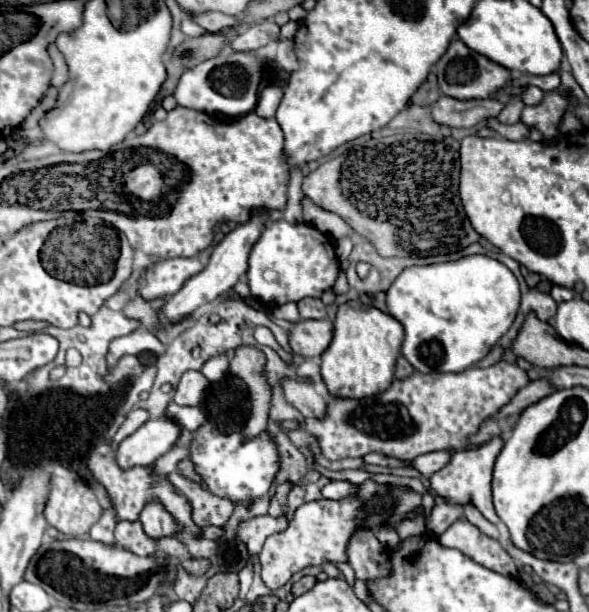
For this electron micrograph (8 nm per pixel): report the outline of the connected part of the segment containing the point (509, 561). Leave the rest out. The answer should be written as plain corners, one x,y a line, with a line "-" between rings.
459,518
455,524
451,524
449,530
439,536
439,542
443,546
457,548
459,552
463,552
465,556
489,570
517,578
517,568
513,564
513,558
505,552
505,548
465,518

